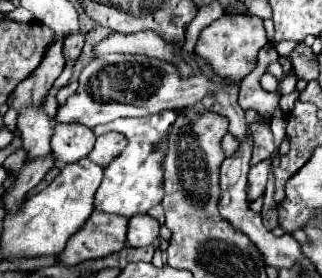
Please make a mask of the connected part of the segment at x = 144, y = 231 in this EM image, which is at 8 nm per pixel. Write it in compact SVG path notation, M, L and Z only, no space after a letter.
M135 215L129 219L127 243L129 247L153 245L159 237L159 223L151 215Z

